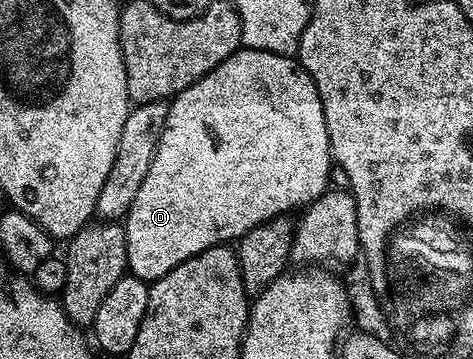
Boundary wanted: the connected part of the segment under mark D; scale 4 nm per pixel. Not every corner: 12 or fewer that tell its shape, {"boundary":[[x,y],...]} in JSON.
{"boundary":[[297,57],[170,102],[124,219],[147,284],[331,185]]}

